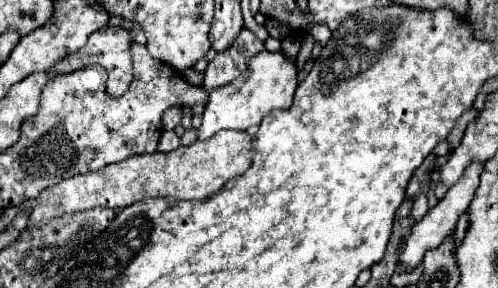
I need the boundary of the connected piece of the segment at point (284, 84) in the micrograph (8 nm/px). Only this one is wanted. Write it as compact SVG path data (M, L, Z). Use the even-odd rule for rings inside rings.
M263 49L255 59L248 61L248 69L227 87L219 87L211 91L209 103L203 113L203 125L199 129L199 139L209 139L221 129L237 129L249 131L255 129L261 119L271 113L273 109L287 109L293 103L295 87L297 87L297 65L295 59L285 57L283 51L267 51ZM233 111L233 117L231 117Z

